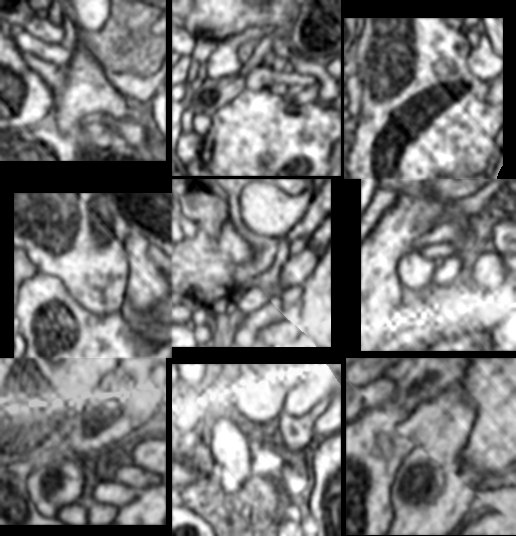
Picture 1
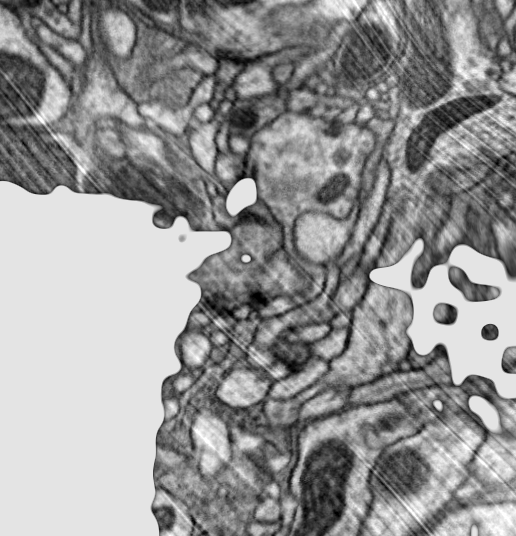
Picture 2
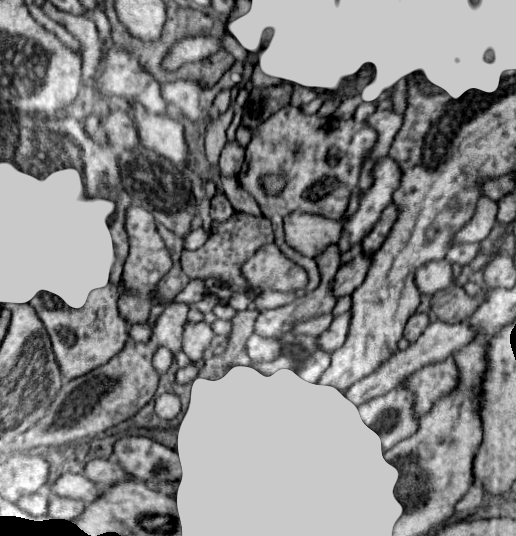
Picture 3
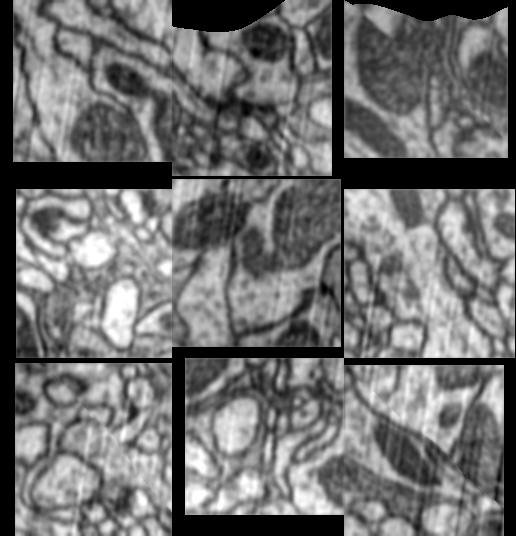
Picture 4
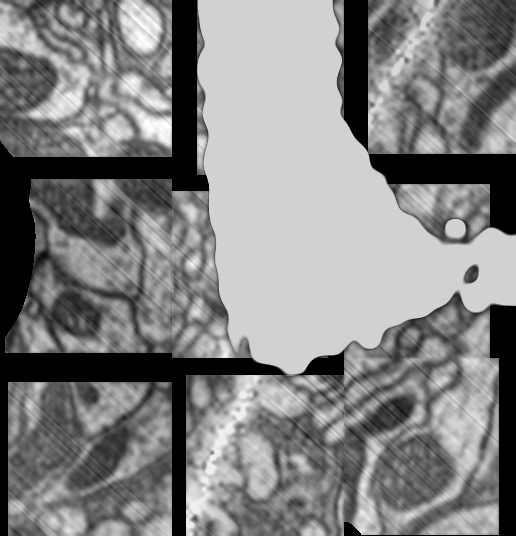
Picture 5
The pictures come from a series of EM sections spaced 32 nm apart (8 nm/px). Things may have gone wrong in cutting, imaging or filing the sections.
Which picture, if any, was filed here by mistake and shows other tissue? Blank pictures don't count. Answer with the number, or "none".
none

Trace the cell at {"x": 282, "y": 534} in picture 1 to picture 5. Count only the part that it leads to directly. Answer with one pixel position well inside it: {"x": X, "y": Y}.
{"x": 313, "y": 531}

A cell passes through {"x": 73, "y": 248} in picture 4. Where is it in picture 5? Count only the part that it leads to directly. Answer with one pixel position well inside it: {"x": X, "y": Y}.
{"x": 280, "y": 398}

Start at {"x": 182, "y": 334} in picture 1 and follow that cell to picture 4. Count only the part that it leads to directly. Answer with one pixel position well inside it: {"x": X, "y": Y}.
{"x": 134, "y": 203}

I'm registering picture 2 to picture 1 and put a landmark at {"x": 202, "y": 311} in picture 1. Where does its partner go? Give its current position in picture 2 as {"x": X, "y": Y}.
{"x": 221, "y": 318}

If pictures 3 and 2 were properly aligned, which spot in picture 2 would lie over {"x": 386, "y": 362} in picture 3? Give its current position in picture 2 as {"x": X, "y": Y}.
{"x": 388, "y": 377}

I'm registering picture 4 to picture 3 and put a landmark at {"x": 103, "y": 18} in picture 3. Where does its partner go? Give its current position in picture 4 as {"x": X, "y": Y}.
{"x": 267, "y": 434}

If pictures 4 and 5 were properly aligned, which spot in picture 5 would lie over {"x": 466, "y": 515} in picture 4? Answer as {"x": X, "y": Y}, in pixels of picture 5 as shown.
{"x": 43, "y": 517}

